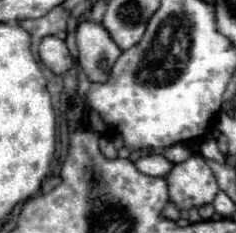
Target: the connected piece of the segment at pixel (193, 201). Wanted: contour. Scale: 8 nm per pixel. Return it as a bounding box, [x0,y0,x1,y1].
[165,157,219,209]

